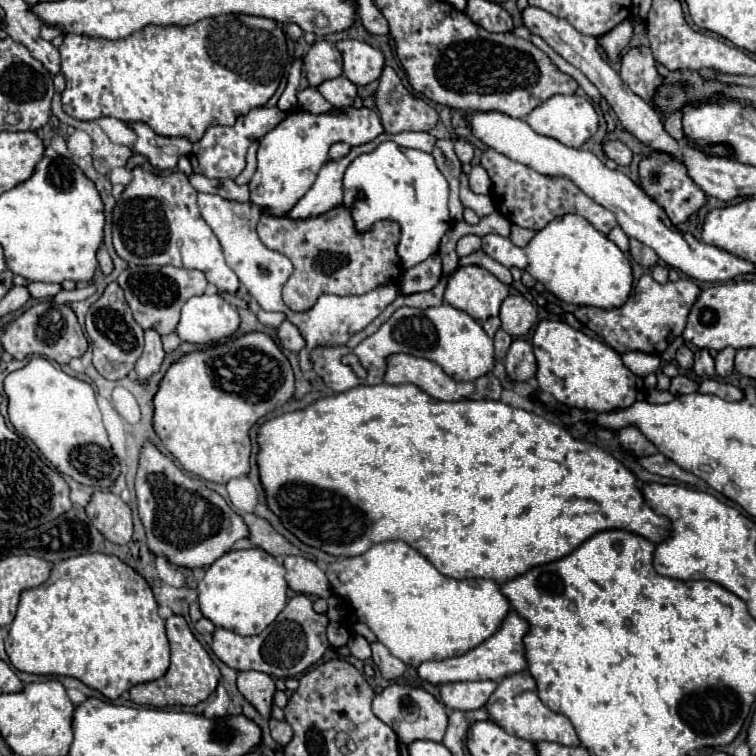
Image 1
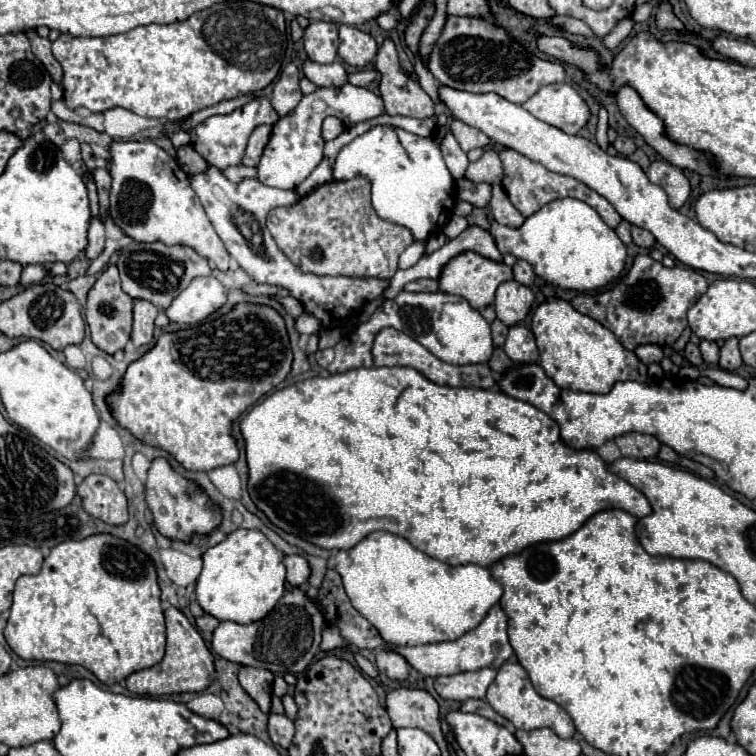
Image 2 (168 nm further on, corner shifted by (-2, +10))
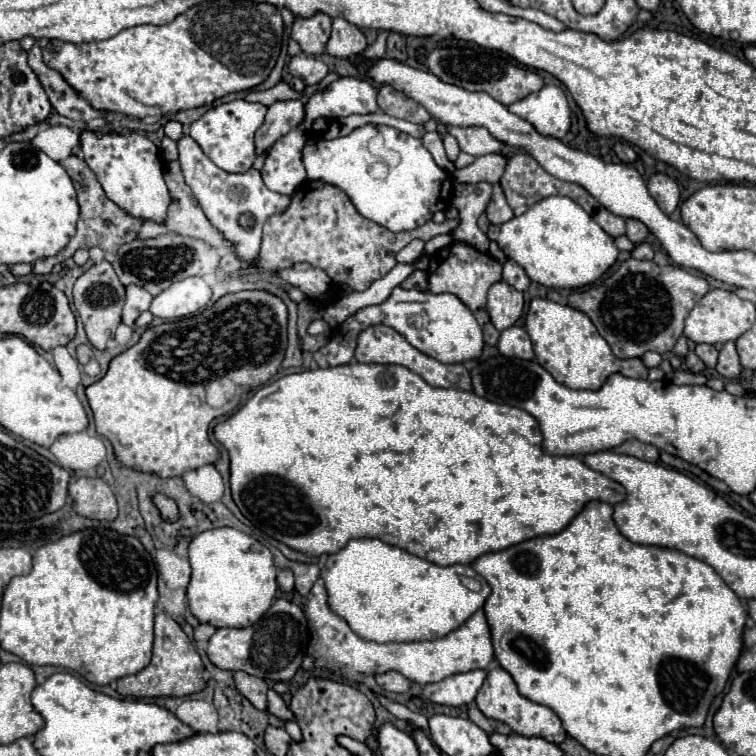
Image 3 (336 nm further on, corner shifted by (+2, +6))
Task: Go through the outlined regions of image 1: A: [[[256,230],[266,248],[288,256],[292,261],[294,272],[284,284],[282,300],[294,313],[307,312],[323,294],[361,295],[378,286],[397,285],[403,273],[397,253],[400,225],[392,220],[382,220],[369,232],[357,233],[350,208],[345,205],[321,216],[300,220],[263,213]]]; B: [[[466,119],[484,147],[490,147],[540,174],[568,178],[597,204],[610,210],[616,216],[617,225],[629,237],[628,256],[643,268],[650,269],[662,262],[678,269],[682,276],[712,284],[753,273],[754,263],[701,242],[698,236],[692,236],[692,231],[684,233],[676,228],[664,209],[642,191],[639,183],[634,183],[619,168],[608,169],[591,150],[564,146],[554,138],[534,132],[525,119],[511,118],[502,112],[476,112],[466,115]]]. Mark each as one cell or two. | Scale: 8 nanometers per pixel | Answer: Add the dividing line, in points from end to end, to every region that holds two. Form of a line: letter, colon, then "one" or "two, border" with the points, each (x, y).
A: one
B: two, border (629, 238), (635, 237), (647, 245), (660, 261)

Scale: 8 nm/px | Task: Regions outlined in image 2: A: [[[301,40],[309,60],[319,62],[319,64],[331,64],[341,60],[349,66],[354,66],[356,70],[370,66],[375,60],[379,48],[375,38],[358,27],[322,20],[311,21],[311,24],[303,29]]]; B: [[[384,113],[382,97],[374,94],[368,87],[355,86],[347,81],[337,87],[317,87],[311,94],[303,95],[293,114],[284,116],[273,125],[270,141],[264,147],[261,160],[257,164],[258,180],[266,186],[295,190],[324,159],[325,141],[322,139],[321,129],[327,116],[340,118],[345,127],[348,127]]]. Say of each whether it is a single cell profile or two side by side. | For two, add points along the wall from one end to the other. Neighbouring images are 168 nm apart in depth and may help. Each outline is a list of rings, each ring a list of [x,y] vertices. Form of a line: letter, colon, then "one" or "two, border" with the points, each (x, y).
A: two, border (340, 24), (338, 26), (338, 45), (336, 51), (338, 59)
B: one

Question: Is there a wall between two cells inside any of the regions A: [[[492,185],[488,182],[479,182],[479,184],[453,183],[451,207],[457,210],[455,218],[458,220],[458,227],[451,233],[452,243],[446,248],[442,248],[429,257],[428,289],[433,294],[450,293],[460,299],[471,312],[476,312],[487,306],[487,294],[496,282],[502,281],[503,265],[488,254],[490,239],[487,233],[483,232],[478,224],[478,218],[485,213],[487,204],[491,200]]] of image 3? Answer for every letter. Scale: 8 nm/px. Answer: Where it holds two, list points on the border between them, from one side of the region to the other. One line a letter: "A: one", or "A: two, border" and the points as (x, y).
A: two, border (453, 243), (455, 241), (467, 243), (487, 253)

